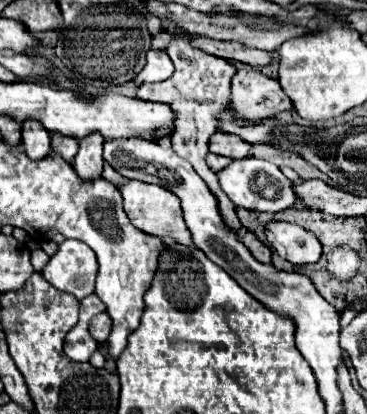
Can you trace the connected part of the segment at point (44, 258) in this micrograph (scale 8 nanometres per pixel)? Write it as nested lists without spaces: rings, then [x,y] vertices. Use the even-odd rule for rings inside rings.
[[[42,248],[32,250],[32,266],[34,266],[34,270],[36,270],[36,272],[42,272],[48,260],[50,260],[50,258],[48,258],[48,254],[46,254]]]

